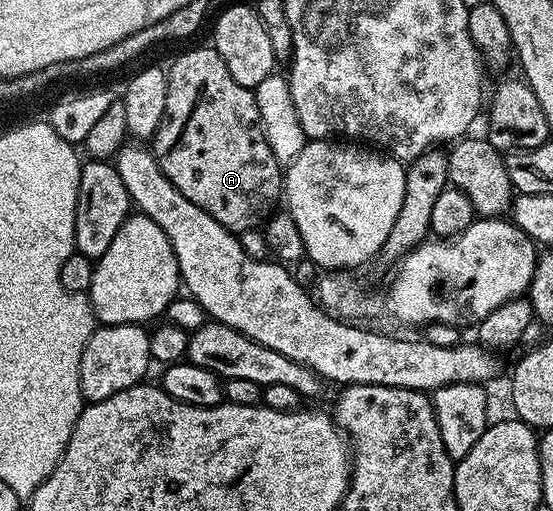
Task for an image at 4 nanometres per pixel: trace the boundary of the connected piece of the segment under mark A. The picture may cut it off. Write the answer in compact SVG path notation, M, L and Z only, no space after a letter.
M212 47L189 49L186 53L179 54L174 59L173 66L168 66L167 72L169 75L167 79L167 107L163 111L163 119L159 123L156 135L151 138L153 157L159 163L163 175L167 175L167 179L171 179L171 183L175 183L175 187L179 187L179 195L191 199L191 203L195 203L195 207L203 207L203 211L207 211L207 215L211 215L211 219L215 219L215 223L227 227L232 233L240 235L264 226L278 208L277 200L278 203L282 200L283 169L265 138L265 132L261 126L261 116L259 115L259 103L255 103L253 90L235 83L231 71L227 71L227 63L223 63L223 59L217 54L217 50Z

